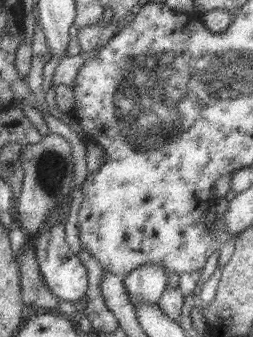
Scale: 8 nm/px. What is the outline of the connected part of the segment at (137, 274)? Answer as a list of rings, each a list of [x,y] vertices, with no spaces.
[[[145,263],[124,276],[124,284],[133,304],[156,303],[166,289],[165,269],[157,263]]]

